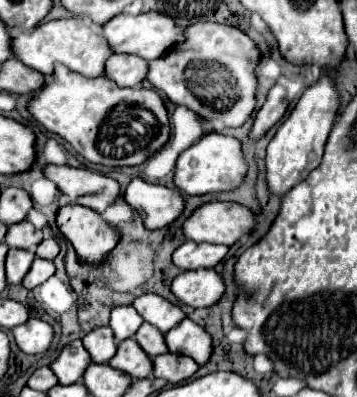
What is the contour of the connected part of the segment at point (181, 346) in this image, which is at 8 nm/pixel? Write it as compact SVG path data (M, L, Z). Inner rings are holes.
M185 318L181 324L177 324L173 330L169 330L165 334L169 352L175 354L183 354L193 358L199 366L207 364L213 352L213 338L211 334L201 328L199 324L195 324L193 320Z

